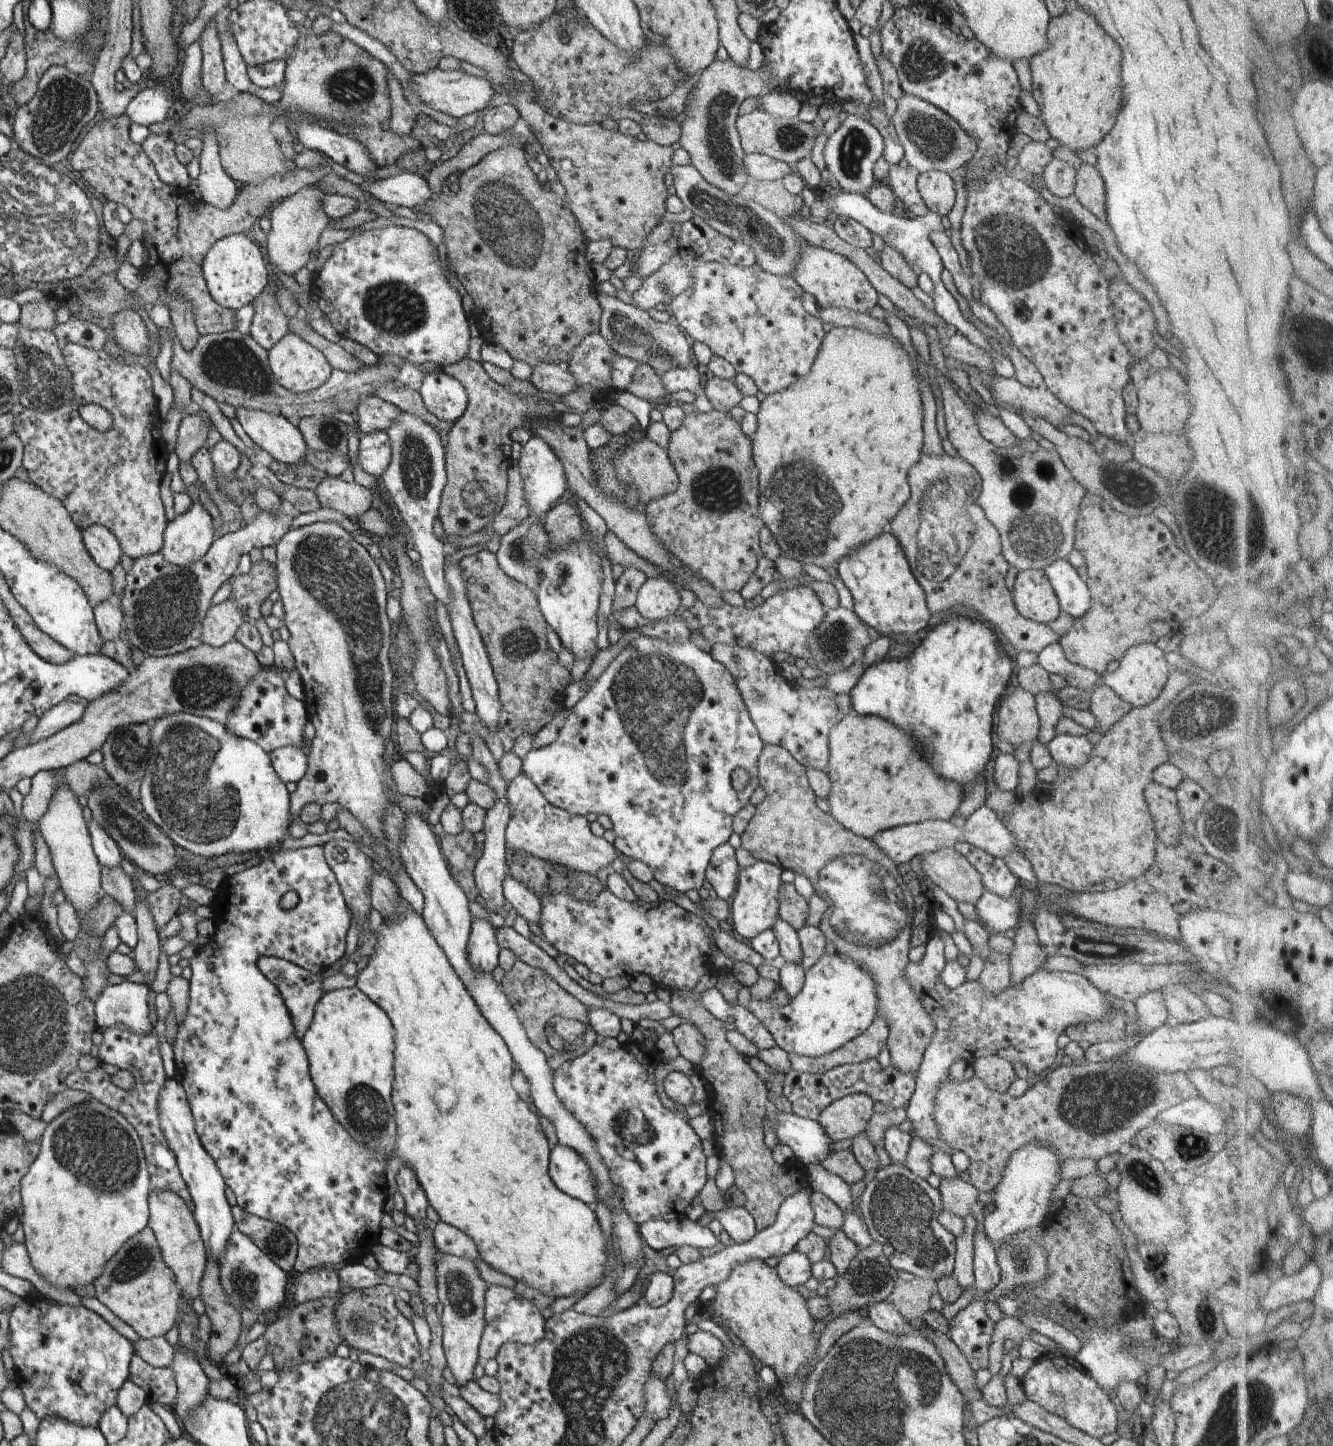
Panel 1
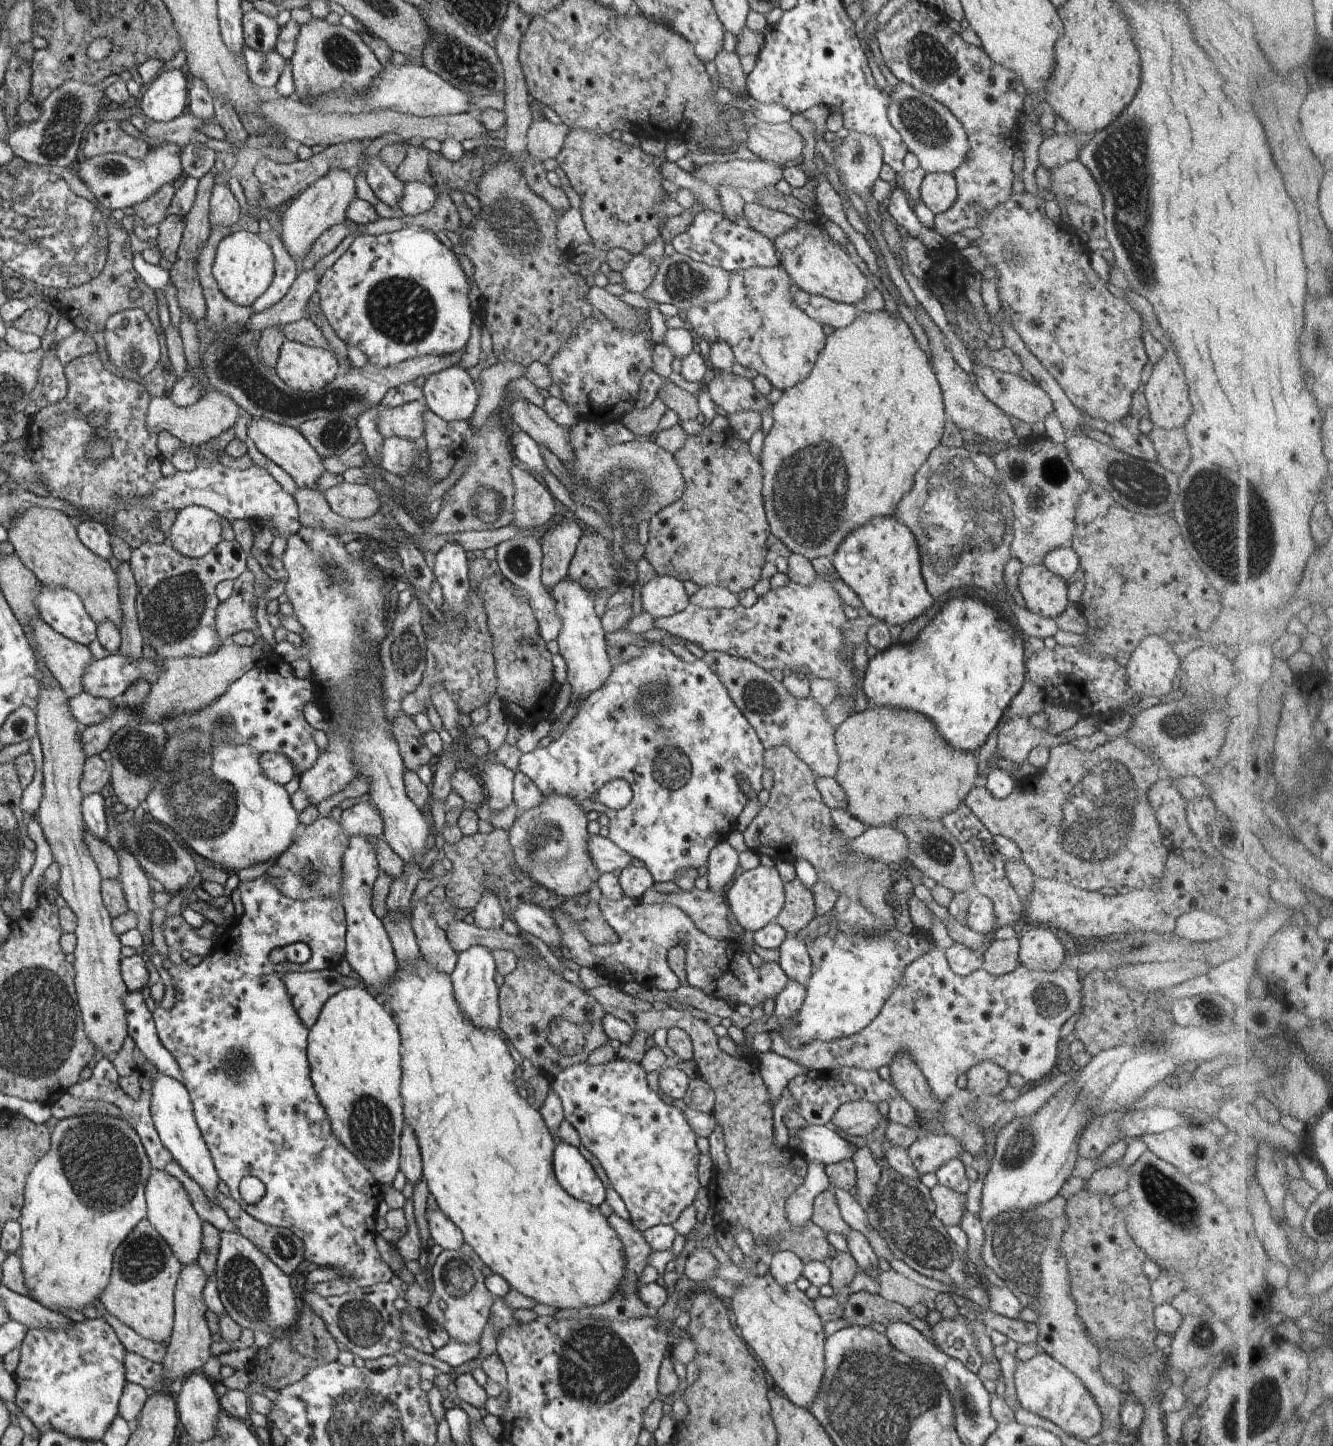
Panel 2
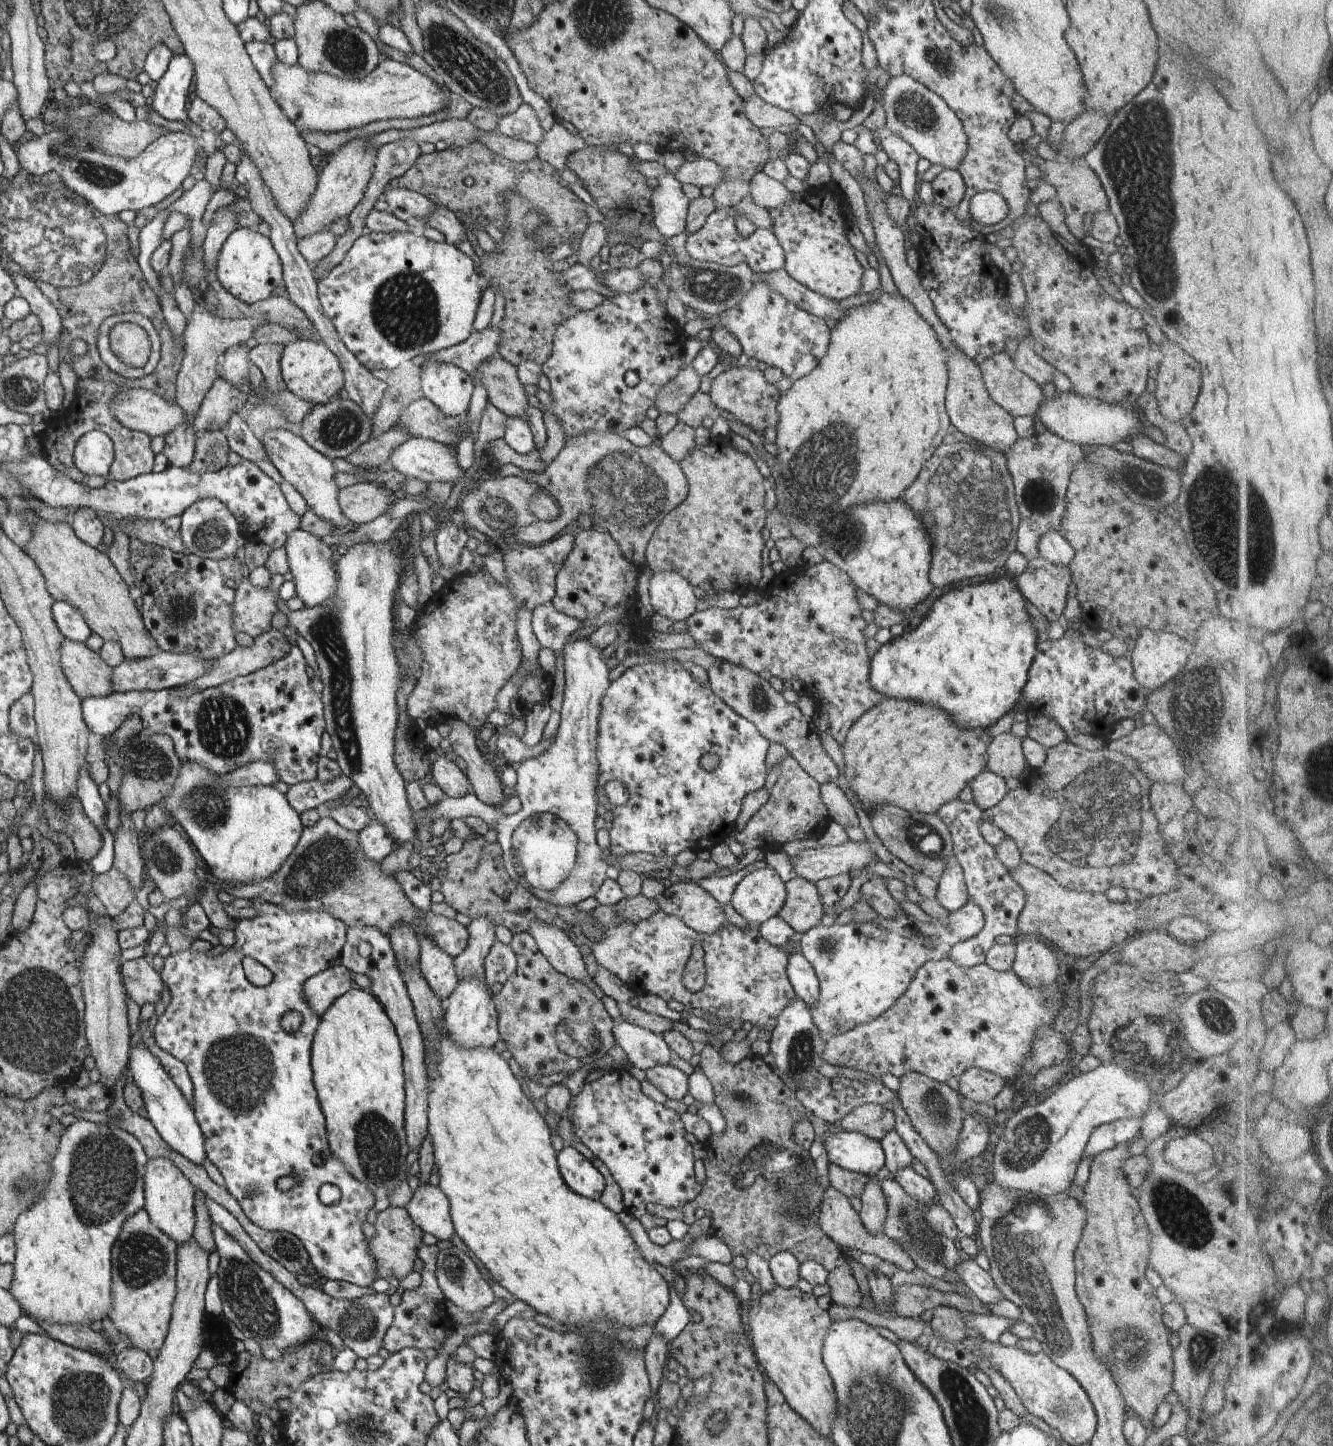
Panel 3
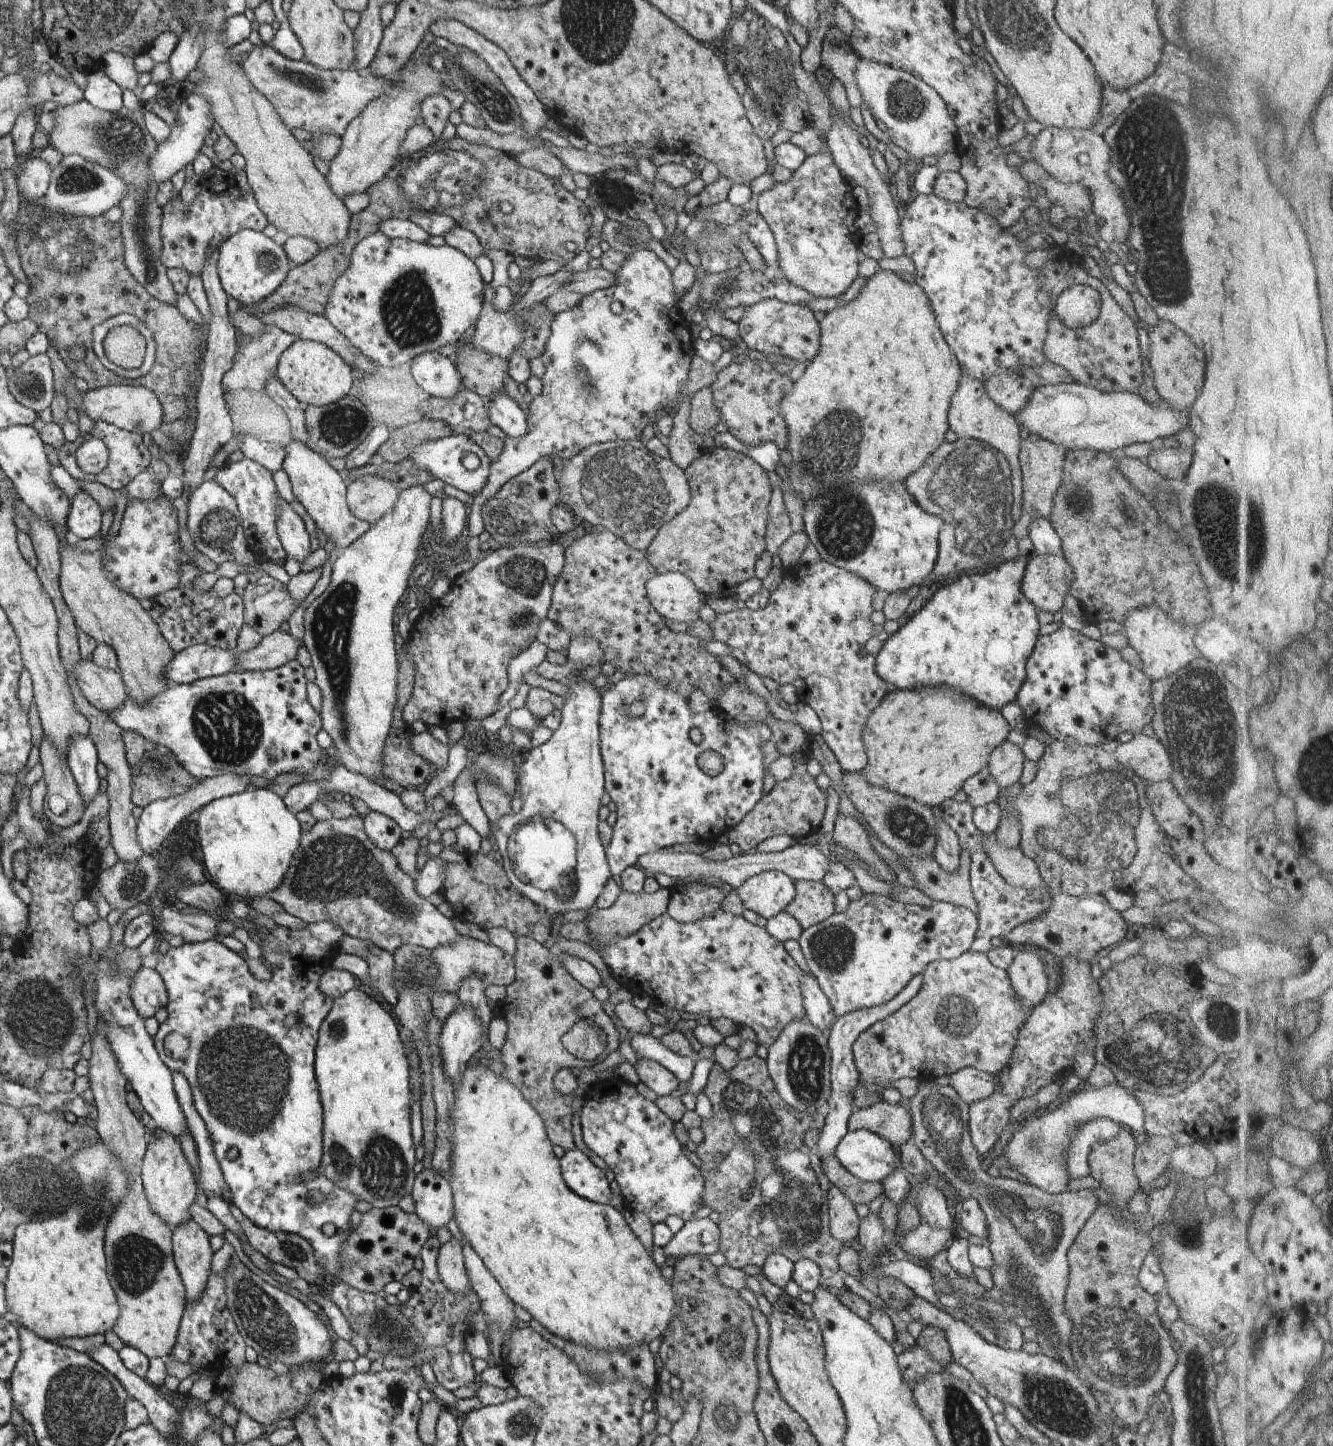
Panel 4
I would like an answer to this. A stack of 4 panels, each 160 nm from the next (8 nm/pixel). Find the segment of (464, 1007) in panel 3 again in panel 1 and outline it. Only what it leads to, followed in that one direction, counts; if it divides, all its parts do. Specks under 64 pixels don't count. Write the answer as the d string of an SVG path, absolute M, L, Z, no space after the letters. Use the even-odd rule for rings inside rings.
M474 918L466 947L471 966L476 971L492 974L496 966L499 965L500 951L495 927L492 926L488 918Z

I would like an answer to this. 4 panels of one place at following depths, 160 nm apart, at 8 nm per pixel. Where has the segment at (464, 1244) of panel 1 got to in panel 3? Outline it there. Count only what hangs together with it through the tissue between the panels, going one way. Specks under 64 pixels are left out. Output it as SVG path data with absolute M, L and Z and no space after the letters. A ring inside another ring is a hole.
M432 1182L422 1183L405 1206L410 1218L423 1232L436 1236L440 1244L450 1241L455 1234L451 1206L446 1193Z

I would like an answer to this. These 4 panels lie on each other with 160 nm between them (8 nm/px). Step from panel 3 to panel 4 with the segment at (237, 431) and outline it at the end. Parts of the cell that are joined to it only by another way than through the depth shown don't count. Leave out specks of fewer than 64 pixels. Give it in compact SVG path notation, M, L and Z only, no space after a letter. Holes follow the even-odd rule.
M242 434L236 436L235 439L237 439L236 448L243 452L245 458L261 464L271 473L283 468L286 444L260 441L250 435Z

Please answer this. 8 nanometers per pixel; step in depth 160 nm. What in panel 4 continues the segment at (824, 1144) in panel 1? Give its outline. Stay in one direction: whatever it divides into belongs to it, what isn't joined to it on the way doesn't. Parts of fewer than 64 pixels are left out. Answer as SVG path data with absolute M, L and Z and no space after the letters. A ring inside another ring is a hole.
M866 1129L847 1131L835 1157L861 1181L882 1183L899 1164L898 1152L885 1138Z

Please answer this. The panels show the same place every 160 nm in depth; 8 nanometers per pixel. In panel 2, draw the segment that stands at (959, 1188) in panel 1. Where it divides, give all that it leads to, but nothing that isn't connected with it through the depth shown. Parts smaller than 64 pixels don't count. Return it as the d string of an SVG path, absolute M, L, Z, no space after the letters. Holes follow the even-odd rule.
M942 1184L934 1186L930 1195L933 1205L936 1206L933 1214L936 1214L937 1220L941 1222L941 1225L944 1227L959 1226L962 1216L967 1210L966 1195L958 1194L956 1190L947 1188Z

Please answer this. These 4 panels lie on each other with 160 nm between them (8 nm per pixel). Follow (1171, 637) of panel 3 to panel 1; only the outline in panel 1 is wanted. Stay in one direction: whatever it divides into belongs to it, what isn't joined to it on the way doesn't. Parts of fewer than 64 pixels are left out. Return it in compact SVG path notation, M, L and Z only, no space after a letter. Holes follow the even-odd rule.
M1138 643L1126 651L1126 654L1119 660L1119 666L1115 672L1104 673L1098 681L1109 686L1120 698L1132 703L1134 708L1150 704L1158 698L1158 694L1168 680L1170 664L1164 655L1156 643Z

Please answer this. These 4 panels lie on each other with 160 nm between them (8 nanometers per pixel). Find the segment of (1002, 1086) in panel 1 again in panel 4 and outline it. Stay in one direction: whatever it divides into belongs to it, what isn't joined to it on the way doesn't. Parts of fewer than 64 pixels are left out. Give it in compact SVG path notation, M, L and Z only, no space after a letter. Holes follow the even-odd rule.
M966 1067L950 1075L950 1084L960 1098L971 1105L988 1098L997 1089L998 1080L994 1075Z

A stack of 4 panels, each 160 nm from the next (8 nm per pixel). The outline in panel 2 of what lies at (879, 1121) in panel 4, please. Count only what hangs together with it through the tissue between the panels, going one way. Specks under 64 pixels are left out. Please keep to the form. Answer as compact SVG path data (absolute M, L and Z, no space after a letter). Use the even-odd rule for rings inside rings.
M859 1099L842 1104L830 1123L848 1136L866 1137L884 1120L882 1117L876 1103Z

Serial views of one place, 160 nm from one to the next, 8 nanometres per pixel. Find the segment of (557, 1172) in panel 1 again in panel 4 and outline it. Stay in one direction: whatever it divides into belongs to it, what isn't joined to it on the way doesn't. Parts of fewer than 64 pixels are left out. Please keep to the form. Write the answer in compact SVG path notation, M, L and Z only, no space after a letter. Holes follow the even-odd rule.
M577 1148L566 1151L564 1156L559 1160L559 1163L561 1164L563 1181L572 1192L575 1192L586 1200L608 1205L610 1198L612 1198L612 1191L610 1191L604 1169L600 1169L598 1165L594 1164L587 1155Z

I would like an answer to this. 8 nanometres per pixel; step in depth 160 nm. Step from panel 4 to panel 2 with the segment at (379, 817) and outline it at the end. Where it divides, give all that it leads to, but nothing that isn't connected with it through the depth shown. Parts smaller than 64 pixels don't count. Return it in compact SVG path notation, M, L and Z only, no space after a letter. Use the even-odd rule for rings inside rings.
M352 835L350 845L343 855L343 882L340 886L340 902L347 916L347 958L352 967L352 975L367 985L374 992L382 990L384 984L396 974L398 962L380 919L372 910L372 890L380 874L376 859L376 848L363 835Z

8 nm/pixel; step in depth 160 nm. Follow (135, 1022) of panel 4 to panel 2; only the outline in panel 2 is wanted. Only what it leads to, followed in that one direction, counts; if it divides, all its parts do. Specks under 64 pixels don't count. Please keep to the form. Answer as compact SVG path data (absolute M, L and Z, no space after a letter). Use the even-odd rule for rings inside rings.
M161 1073L154 1074L150 1115L162 1145L172 1154L175 1162L191 1180L202 1188L210 1204L220 1206L218 1184L221 1179L216 1171L211 1150L203 1139L198 1120L195 1119L194 1104L191 1102L190 1092L186 1086L170 1076Z

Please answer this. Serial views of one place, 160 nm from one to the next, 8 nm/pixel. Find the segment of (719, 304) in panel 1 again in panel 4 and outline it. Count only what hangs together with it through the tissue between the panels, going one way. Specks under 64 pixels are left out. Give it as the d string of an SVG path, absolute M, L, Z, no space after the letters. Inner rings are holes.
M764 299L746 307L739 322L739 336L750 350L759 350L764 354L781 354L797 360L797 364L808 364L818 354L820 333L819 322L808 307L776 299Z

